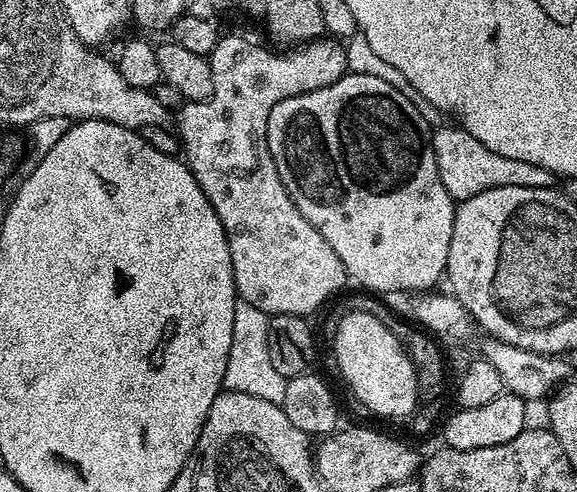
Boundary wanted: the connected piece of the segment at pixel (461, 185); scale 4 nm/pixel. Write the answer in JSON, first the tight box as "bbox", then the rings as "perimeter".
{"bbox":[430,126,559,201],"perimeter":[[[460,126],[441,128],[432,133],[430,140],[436,158],[436,168],[439,170],[440,181],[447,187],[454,201],[469,200],[477,193],[491,188],[503,186],[520,186],[528,189],[554,189],[559,177],[553,171],[529,162],[516,161],[515,158],[503,158],[493,150],[483,146],[483,142]]]}

